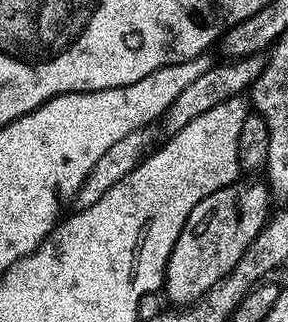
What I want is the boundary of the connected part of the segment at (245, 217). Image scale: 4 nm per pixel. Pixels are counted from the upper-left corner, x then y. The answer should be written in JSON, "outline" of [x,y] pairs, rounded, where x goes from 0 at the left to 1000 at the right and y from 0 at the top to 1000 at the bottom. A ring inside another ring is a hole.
{"outline":[[[896,559],[875,562],[844,590],[826,634],[813,634],[809,581],[767,584],[722,602],[722,615],[708,615],[681,652],[653,665],[653,689],[639,689],[639,714],[625,714],[625,739],[611,739],[611,764],[597,764],[597,789],[576,817],[569,919],[604,941],[594,947],[656,950],[733,910],[764,873],[795,860],[854,770],[896,736],[944,671],[941,587],[927,584]]]}

